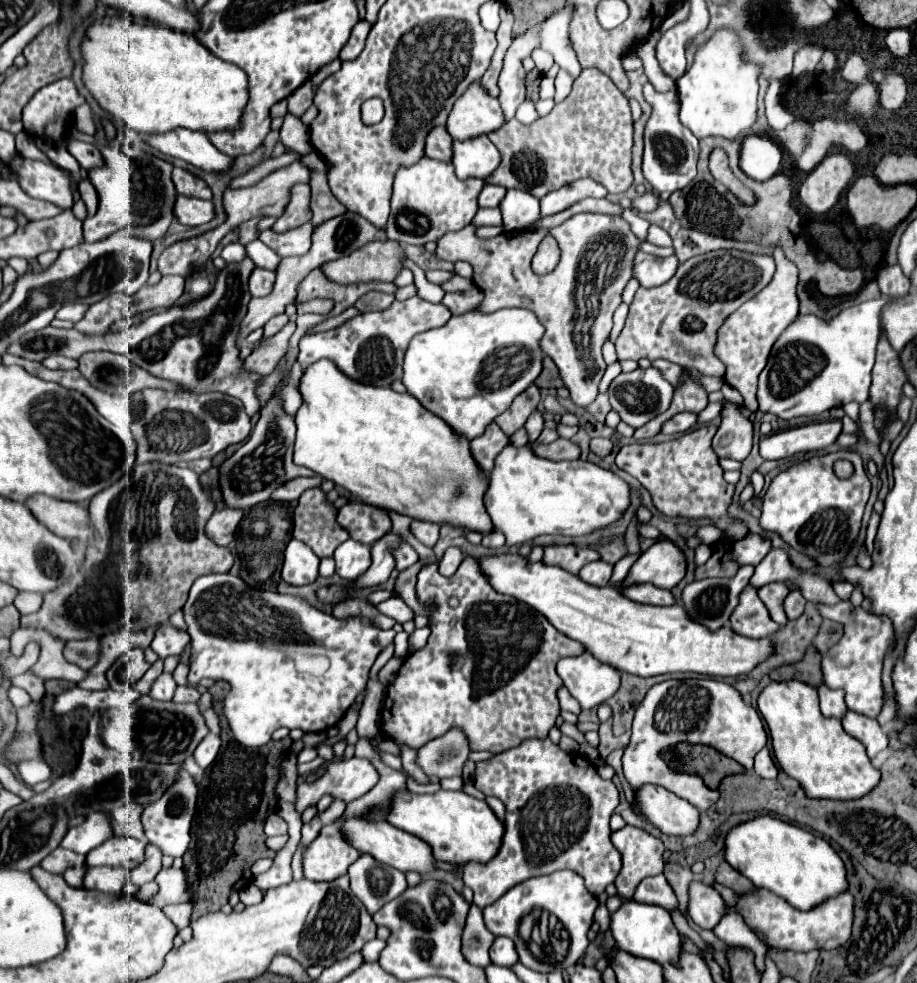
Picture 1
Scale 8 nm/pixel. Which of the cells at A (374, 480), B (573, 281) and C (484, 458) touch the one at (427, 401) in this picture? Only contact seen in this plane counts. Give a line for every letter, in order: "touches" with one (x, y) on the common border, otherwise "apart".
A: touches (438, 416)
B: touches (527, 309)
C: touches (483, 431)

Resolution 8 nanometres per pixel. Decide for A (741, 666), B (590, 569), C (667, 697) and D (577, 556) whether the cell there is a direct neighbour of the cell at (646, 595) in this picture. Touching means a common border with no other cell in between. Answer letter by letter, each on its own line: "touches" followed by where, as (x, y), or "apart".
A: touches (646, 603)
B: apart
C: apart
D: apart

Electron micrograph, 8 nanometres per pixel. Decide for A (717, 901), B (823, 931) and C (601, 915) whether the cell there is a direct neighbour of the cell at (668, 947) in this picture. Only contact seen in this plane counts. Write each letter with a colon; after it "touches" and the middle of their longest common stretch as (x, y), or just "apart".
A: apart
B: apart
C: touches (610, 920)

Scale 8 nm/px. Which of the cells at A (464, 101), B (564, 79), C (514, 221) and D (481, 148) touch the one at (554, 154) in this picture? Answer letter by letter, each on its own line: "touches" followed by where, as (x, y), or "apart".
A: touches (497, 129)
B: touches (568, 95)
C: touches (525, 191)
D: touches (499, 153)

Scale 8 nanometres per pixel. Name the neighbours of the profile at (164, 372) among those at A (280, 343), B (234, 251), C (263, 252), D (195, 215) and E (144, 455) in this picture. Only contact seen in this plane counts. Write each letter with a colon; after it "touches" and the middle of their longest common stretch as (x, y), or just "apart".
A: touches (252, 370)
B: touches (237, 261)
C: touches (251, 260)
D: apart
E: touches (224, 394)

